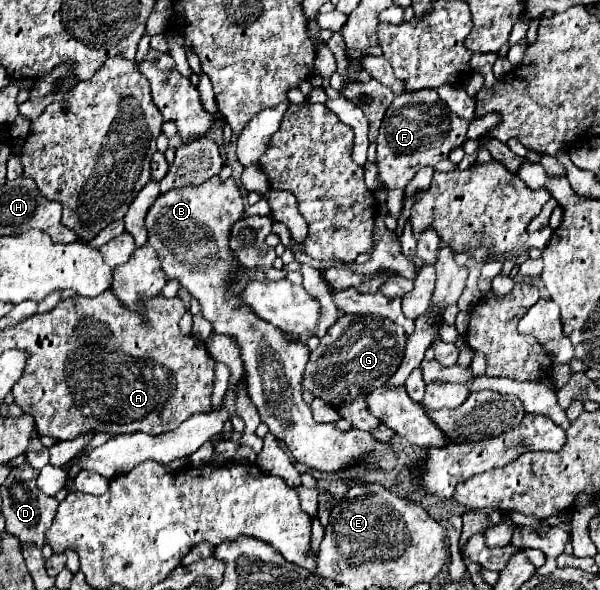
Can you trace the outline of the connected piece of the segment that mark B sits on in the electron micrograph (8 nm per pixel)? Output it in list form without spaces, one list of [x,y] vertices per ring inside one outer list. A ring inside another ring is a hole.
[[[215,176],[201,186],[171,190],[159,196],[147,212],[145,226],[149,232],[149,246],[155,248],[167,280],[177,280],[199,300],[201,316],[211,322],[213,332],[225,334],[237,342],[249,398],[259,410],[261,422],[269,426],[269,432],[275,438],[281,438],[289,446],[295,460],[321,472],[339,472],[345,464],[373,452],[367,462],[375,462],[383,470],[389,470],[395,464],[395,458],[387,444],[379,442],[379,446],[371,450],[371,436],[367,432],[355,428],[343,432],[333,424],[317,424],[313,420],[309,406],[301,398],[301,376],[309,360],[307,344],[301,338],[291,338],[265,320],[259,320],[251,308],[239,304],[239,296],[247,284],[267,280],[259,268],[251,270],[241,266],[235,252],[229,248],[231,226],[243,218],[243,214],[241,190],[233,178],[219,180]]]

